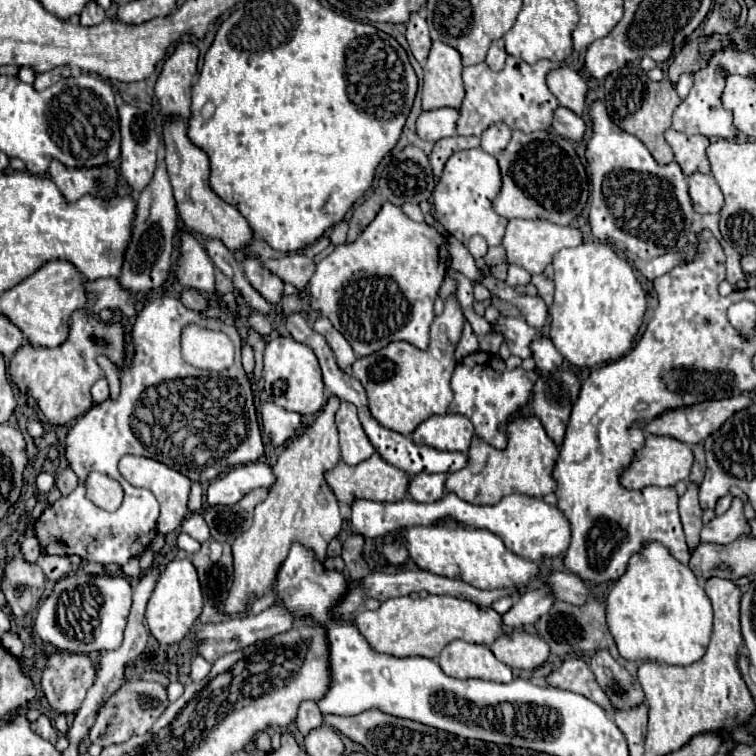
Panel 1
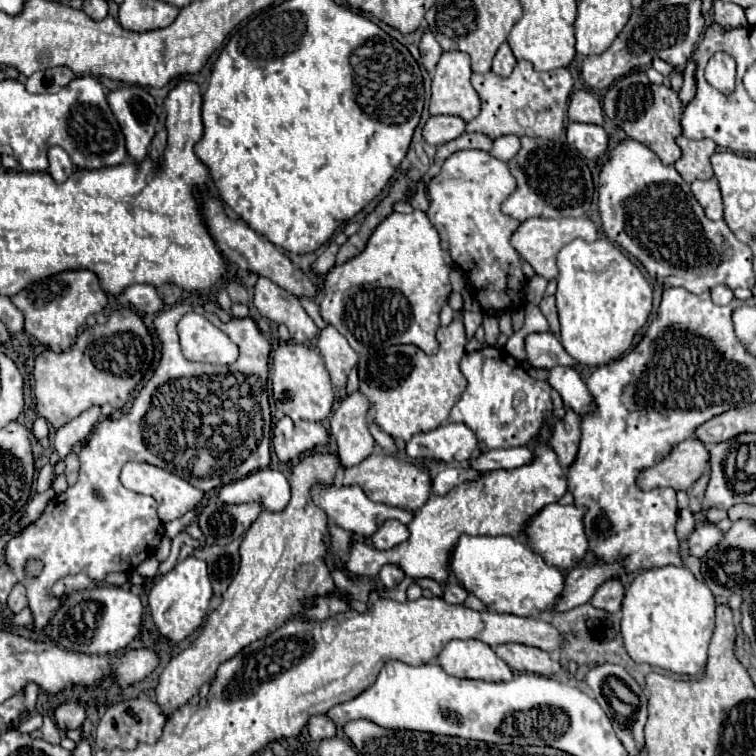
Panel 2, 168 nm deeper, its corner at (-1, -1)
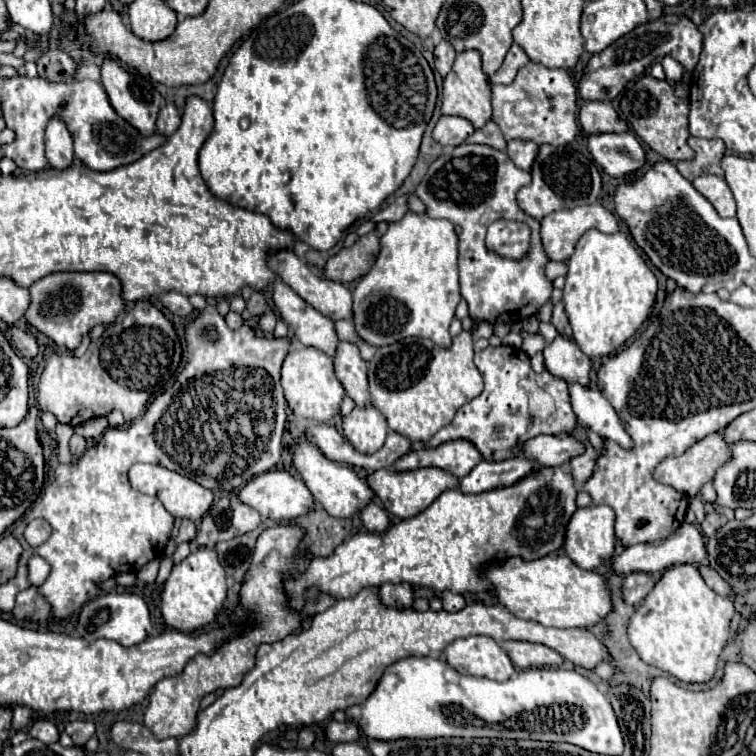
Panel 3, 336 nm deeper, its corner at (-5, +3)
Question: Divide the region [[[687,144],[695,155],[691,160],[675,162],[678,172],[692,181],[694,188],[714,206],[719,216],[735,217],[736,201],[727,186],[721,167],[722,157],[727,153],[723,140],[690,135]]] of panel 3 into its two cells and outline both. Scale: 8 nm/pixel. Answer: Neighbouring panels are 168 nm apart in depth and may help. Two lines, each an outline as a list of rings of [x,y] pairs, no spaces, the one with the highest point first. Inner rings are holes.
[[[690,135],[687,144],[694,150],[694,158],[675,162],[678,172],[684,178],[694,181],[697,176],[705,173],[724,177],[721,160],[727,150],[723,140],[697,138]]]
[[[702,174],[692,181],[692,185],[712,206],[722,218],[735,217],[736,201],[732,191],[727,186],[725,177],[713,174]]]

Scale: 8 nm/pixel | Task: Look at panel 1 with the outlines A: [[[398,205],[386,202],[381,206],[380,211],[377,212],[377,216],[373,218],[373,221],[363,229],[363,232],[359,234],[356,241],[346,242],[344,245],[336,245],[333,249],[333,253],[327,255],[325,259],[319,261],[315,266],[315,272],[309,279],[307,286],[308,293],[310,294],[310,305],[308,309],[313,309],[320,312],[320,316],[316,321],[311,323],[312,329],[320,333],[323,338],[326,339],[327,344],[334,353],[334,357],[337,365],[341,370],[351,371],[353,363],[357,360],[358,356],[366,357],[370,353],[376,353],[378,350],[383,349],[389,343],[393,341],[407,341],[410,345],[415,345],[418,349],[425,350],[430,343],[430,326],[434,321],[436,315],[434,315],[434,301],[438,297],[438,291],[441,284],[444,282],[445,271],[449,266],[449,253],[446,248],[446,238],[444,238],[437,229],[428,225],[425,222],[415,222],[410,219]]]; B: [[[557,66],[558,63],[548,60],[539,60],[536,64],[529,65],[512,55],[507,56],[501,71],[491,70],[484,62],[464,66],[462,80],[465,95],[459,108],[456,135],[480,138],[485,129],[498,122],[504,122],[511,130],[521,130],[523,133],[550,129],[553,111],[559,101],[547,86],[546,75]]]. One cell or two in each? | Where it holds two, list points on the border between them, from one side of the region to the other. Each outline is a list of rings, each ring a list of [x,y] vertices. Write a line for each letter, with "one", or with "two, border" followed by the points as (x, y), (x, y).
A: two, border (320, 316), (324, 316), (330, 322), (357, 356)
B: one

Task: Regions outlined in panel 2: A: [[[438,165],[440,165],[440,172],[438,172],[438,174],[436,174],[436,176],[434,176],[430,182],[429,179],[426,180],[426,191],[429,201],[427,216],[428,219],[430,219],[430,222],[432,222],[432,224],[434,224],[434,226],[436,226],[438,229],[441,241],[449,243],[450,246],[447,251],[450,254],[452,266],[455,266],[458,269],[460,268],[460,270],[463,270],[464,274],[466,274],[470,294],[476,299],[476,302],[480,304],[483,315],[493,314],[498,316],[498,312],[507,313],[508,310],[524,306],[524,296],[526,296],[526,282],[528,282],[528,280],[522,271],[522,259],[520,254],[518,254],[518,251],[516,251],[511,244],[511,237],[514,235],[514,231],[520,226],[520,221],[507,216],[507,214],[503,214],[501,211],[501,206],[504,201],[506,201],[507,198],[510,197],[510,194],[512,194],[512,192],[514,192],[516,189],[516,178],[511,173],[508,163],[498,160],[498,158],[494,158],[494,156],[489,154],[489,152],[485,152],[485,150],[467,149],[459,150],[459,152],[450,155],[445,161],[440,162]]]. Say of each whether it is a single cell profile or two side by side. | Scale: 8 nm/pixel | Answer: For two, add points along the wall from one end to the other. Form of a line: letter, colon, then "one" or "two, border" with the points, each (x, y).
A: one

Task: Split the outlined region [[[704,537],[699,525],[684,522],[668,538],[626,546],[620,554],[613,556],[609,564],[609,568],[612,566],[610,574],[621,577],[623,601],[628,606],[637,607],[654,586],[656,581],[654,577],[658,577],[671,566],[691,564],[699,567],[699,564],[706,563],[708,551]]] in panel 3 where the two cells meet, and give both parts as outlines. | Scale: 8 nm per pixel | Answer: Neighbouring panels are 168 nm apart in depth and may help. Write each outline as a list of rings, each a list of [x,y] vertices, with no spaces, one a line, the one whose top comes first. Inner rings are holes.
[[[684,522],[668,538],[626,546],[620,554],[613,556],[611,559],[609,568],[612,566],[612,570],[610,574],[621,577],[634,572],[643,572],[658,577],[671,566],[691,564],[691,566],[699,567],[699,564],[707,562],[708,557],[707,544],[704,542],[704,537],[699,525]]]
[[[634,572],[621,576],[623,601],[628,606],[637,607],[650,592],[655,581],[654,576],[643,572]]]

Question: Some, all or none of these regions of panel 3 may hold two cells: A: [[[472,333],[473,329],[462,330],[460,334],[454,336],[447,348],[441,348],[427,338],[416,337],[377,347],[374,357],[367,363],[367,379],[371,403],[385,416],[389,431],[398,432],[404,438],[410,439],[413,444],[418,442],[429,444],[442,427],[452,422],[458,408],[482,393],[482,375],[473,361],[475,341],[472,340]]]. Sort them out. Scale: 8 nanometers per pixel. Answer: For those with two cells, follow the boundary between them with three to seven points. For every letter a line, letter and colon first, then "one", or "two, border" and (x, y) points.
A: one

